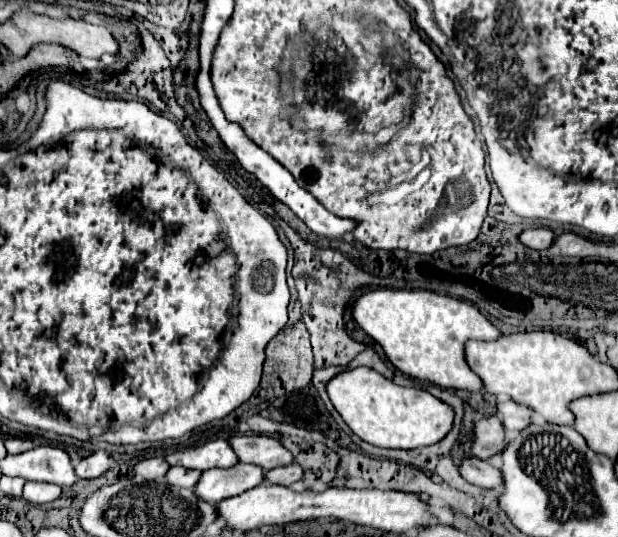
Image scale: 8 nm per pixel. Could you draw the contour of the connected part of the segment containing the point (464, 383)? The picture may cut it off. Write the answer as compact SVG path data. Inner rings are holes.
M370 290L362 294L352 310L354 320L358 326L372 336L386 352L390 362L402 370L406 376L426 380L432 384L438 384L442 388L452 388L452 390L466 390L466 392L484 392L480 376L466 366L466 356L464 356L464 344L466 340L496 340L502 336L502 332L470 302L452 298L446 294L430 292L430 290Z

